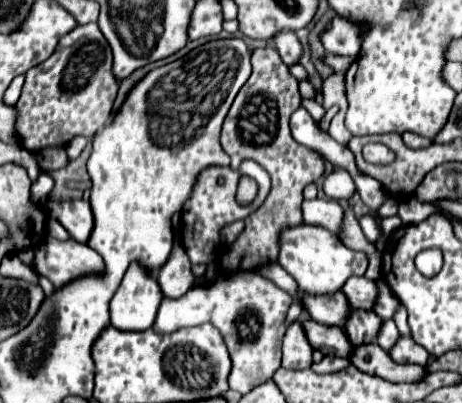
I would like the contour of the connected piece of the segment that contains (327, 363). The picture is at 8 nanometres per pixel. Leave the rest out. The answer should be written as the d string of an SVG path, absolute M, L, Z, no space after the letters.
M324 357L320 363L312 363L312 371L314 373L336 373L342 371L350 365L348 359L336 359L336 357Z

